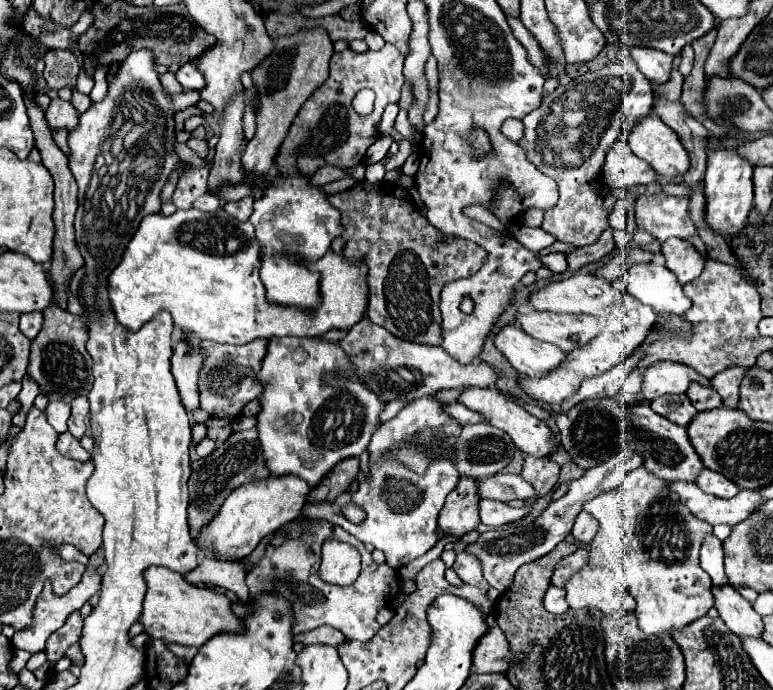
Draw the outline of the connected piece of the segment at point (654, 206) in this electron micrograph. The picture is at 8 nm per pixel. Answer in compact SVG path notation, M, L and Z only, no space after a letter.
M646 194L638 198L638 212L636 224L640 230L652 234L658 242L666 242L668 238L690 238L698 234L690 218L690 196L668 196L660 194Z

